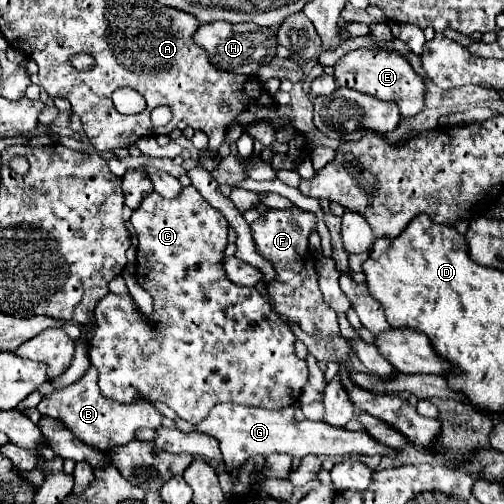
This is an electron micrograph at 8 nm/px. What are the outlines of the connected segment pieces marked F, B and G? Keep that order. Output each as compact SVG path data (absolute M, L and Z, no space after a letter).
M298 207L288 211L272 209L262 213L260 219L250 223L252 237L258 251L274 265L278 277L266 289L272 297L272 307L278 315L298 323L310 335L338 335L338 319L334 309L326 307L320 287L318 287L318 273L316 261L308 253L308 237L316 229L314 213L302 211Z
M90 367L84 373L84 377L78 379L76 383L66 385L64 389L58 389L58 391L46 395L36 409L44 417L52 417L52 419L62 421L80 441L84 441L86 445L90 445L102 453L132 441L136 429L142 429L142 427L156 429L162 423L162 413L156 407L148 405L146 401L136 401L132 405L124 405L124 403L106 399L98 387L96 367Z
M220 403L210 411L210 415L194 425L198 433L206 433L220 443L220 451L224 455L226 471L230 473L232 469L238 469L248 457L262 455L268 457L272 453L286 453L292 457L306 457L306 455L316 455L316 457L342 457L348 453L360 453L360 455L394 455L390 447L380 445L374 441L366 431L352 433L346 429L338 429L332 425L326 425L322 421L296 421L294 411L299 408L299 403L295 403L278 411L268 411L260 407L244 407L236 403Z

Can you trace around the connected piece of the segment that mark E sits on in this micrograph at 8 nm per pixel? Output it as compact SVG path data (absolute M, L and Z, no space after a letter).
M354 49L334 63L334 77L338 85L346 85L360 93L382 101L394 101L404 117L414 117L424 109L424 79L416 75L412 65L398 53L386 49Z

